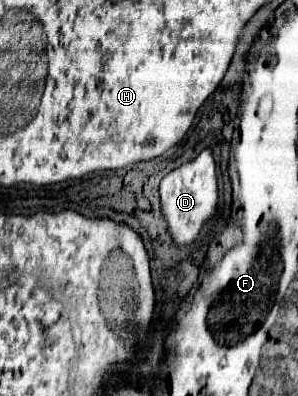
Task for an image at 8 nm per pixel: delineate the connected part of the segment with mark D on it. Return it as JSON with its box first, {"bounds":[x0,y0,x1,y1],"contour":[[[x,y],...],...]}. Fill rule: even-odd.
{"bounds":[159,148,219,248],"contour":[[[203,148],[197,158],[181,164],[173,172],[169,172],[159,186],[159,198],[161,198],[161,214],[167,222],[167,228],[171,232],[171,238],[175,246],[185,248],[191,246],[203,224],[217,214],[217,202],[219,202],[219,186],[217,186],[217,166],[215,158],[209,148]]]}

